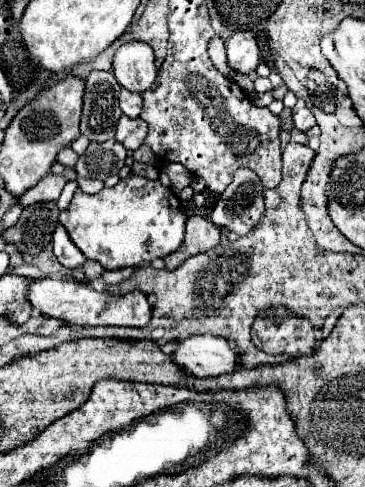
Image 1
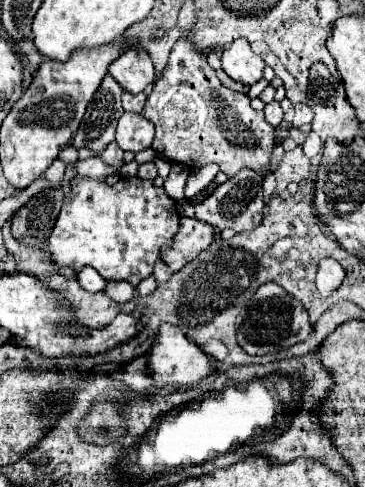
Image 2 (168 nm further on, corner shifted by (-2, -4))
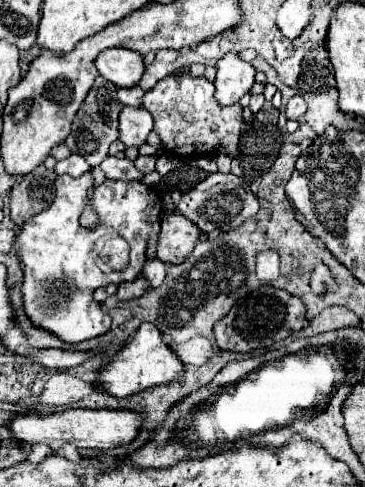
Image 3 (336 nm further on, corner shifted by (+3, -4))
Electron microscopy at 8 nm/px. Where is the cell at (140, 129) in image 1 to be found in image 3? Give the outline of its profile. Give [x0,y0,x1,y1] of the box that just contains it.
[119,107,153,147]

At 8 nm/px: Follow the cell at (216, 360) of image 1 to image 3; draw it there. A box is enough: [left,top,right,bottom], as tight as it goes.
[95,323,183,397]

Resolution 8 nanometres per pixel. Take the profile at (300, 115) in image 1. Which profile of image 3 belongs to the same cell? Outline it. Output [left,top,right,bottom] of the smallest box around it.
[285,95,307,119]

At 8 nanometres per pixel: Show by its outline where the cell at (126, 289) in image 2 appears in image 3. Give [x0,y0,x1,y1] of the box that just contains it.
[117,273,149,301]

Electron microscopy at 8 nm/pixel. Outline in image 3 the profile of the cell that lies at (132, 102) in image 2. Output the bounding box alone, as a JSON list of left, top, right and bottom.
[117,85,145,107]

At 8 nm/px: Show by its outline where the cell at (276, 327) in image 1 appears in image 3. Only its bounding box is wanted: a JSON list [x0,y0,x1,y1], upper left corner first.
[213,285,307,351]

